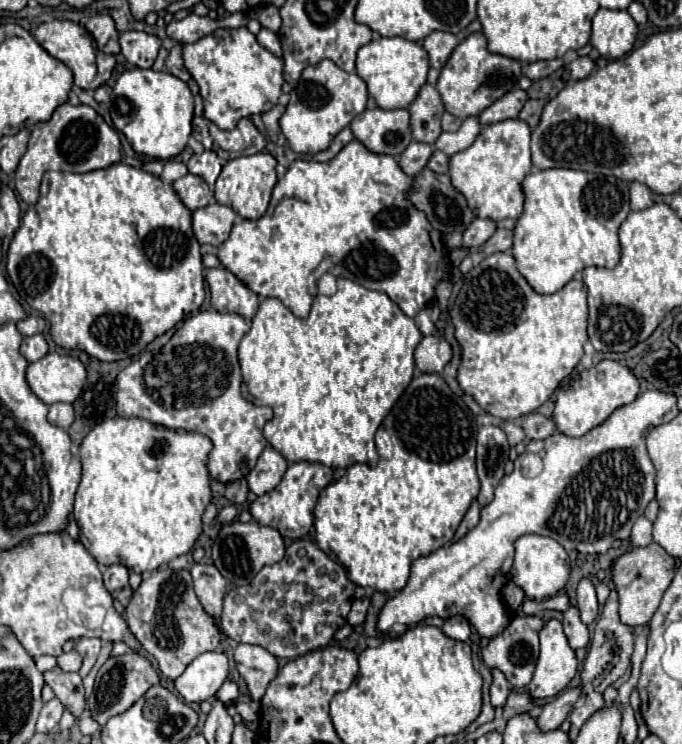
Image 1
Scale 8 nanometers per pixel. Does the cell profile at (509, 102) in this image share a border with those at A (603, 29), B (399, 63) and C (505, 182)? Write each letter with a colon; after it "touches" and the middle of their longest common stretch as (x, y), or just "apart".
A: apart
B: apart
C: touches (499, 121)

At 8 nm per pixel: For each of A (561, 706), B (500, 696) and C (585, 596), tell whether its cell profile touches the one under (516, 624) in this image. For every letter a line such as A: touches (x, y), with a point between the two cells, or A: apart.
A: apart
B: touches (504, 676)
C: apart

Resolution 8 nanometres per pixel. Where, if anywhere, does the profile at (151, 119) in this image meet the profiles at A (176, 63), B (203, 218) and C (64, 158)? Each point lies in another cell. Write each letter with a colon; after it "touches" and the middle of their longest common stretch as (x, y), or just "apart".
A: touches (176, 76)
B: apart
C: touches (116, 129)

